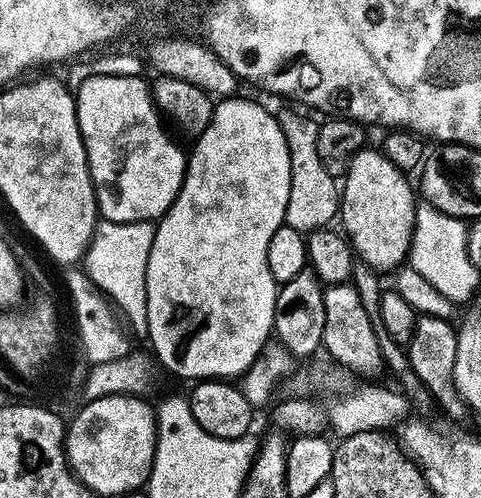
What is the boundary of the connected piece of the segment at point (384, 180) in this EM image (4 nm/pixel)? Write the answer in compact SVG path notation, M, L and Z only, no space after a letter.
M377 147L360 149L345 171L343 184L339 189L340 228L349 238L354 254L360 260L362 257L373 269L393 271L406 264L413 242L415 215L419 208L414 186L413 189L409 186L409 180Z

